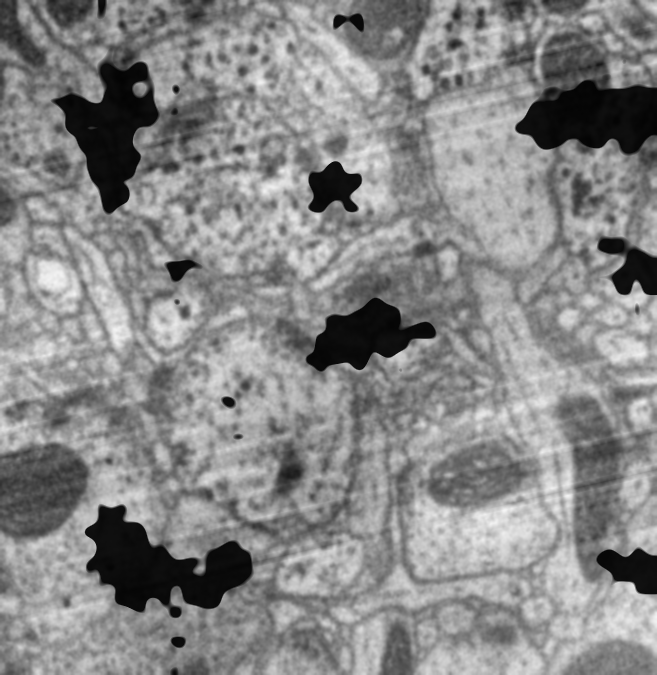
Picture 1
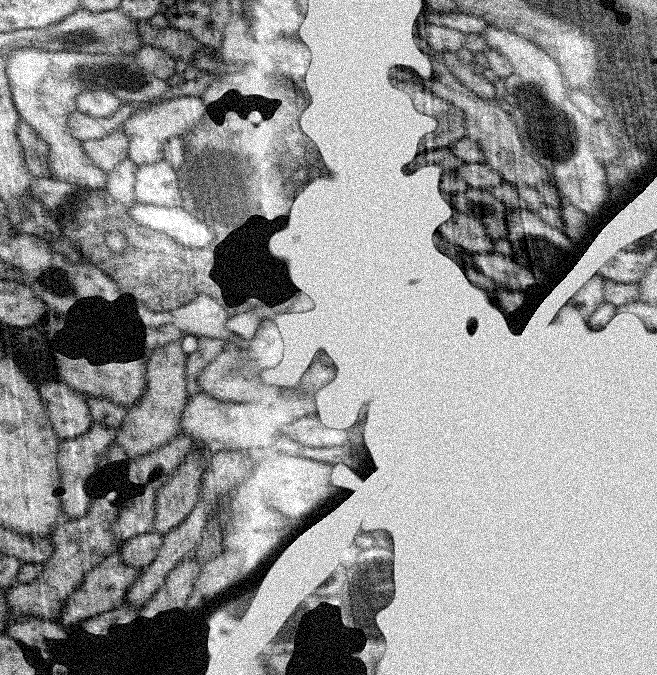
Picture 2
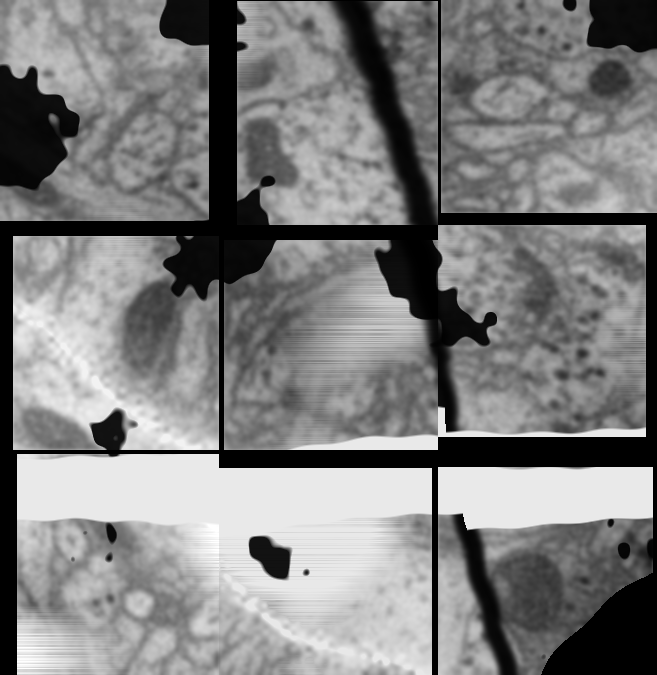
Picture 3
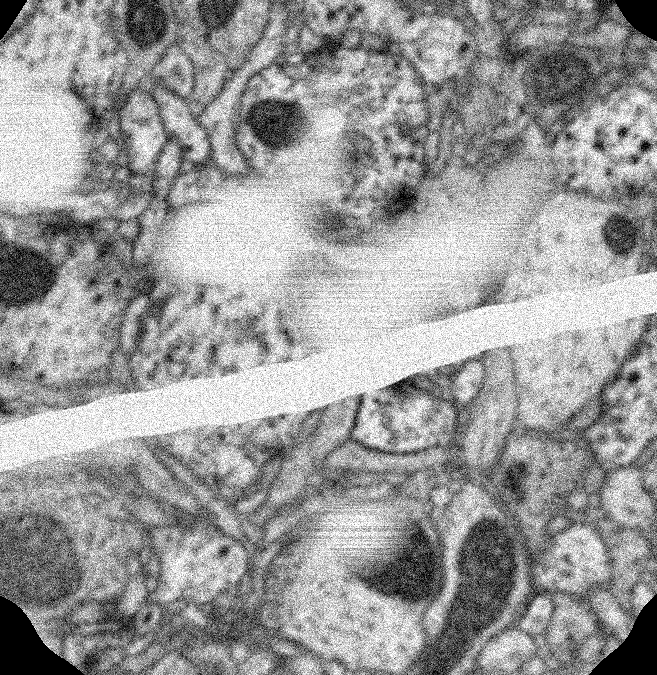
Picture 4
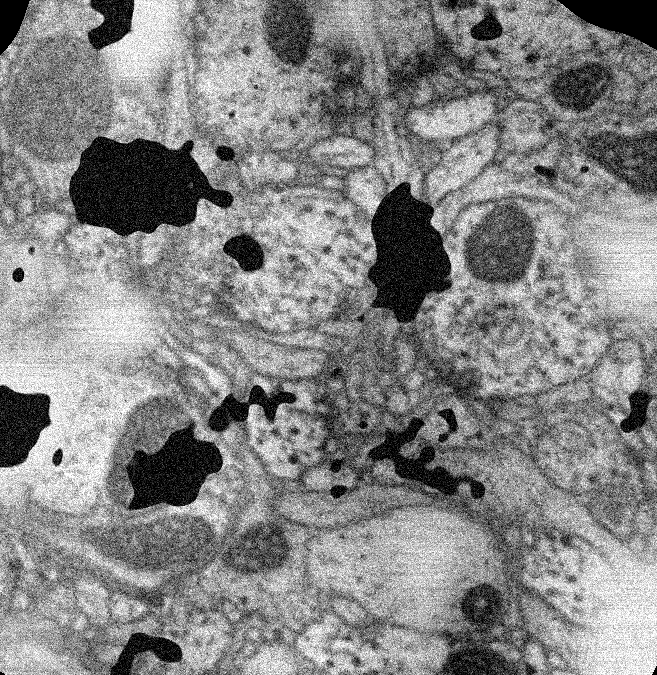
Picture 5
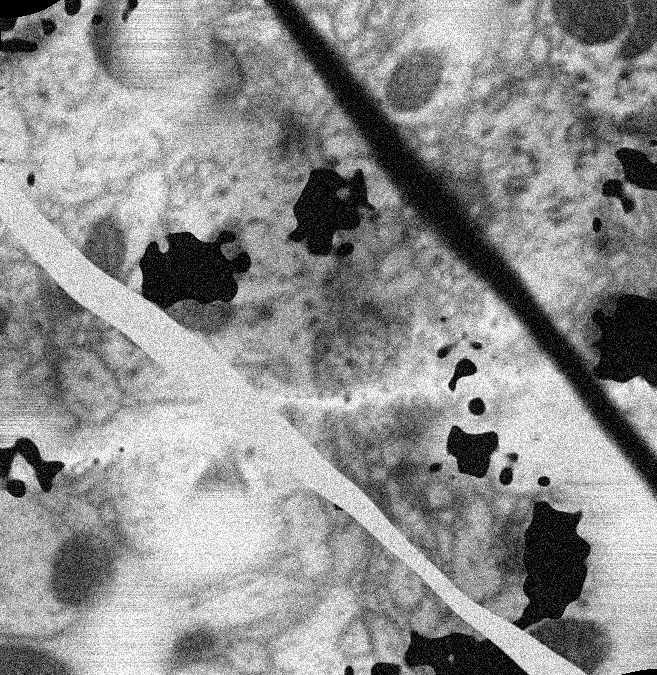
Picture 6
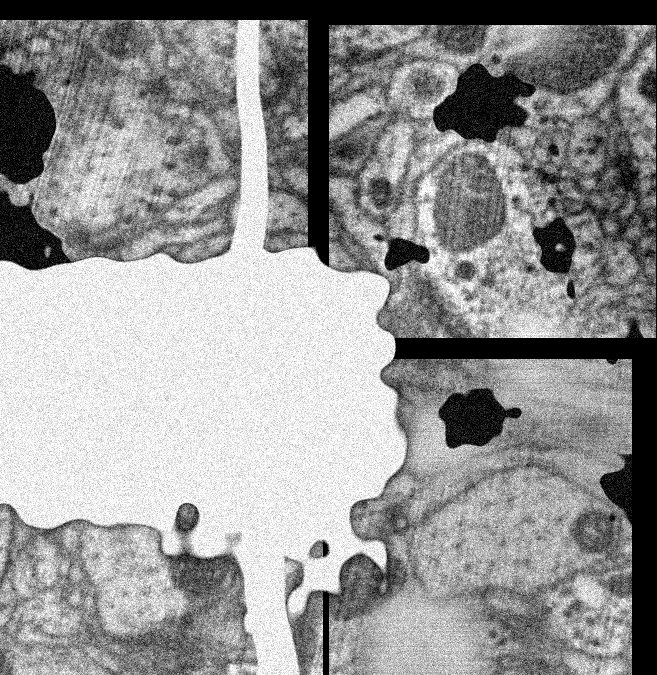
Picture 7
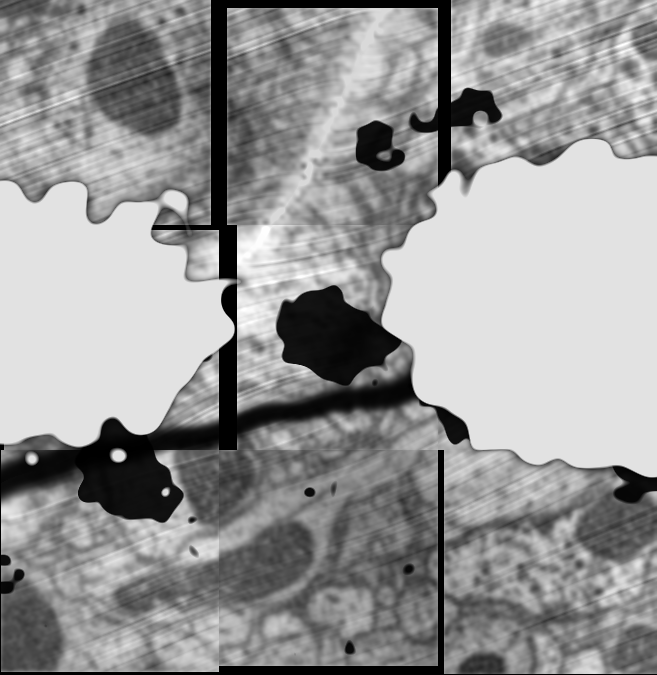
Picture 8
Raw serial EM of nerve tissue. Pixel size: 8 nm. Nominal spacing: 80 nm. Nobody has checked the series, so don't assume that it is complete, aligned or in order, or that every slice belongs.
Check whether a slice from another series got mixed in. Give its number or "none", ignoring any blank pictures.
2

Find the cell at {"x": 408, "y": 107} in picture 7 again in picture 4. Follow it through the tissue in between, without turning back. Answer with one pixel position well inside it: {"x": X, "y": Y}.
{"x": 174, "y": 67}

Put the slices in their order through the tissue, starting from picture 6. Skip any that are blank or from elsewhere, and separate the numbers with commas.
6, 3, 1, 8, 4, 5, 7

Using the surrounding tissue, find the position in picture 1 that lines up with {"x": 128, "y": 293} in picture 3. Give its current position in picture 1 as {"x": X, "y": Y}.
{"x": 446, "y": 519}

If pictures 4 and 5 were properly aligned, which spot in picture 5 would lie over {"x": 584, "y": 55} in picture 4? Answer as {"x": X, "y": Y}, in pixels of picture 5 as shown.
{"x": 638, "y": 525}

